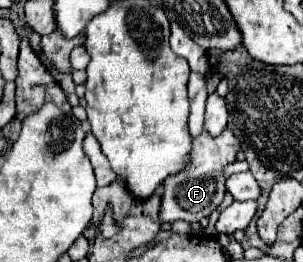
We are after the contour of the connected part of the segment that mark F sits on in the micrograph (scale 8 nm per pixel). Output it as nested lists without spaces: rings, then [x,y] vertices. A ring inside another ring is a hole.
[[[225,128],[219,136],[211,136],[207,130],[199,134],[199,138],[193,138],[193,154],[191,162],[187,164],[187,170],[167,178],[163,184],[163,196],[161,196],[161,222],[175,222],[175,220],[187,220],[187,222],[199,222],[203,216],[211,214],[225,196],[225,166],[237,160],[241,146],[235,134]]]

